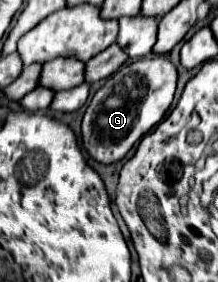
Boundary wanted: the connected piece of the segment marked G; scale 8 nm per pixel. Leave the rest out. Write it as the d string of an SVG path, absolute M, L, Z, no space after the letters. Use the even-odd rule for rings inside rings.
M162 55L144 57L130 65L120 67L96 91L82 117L82 145L86 153L110 165L126 157L126 153L156 125L170 109L176 91L176 67Z

